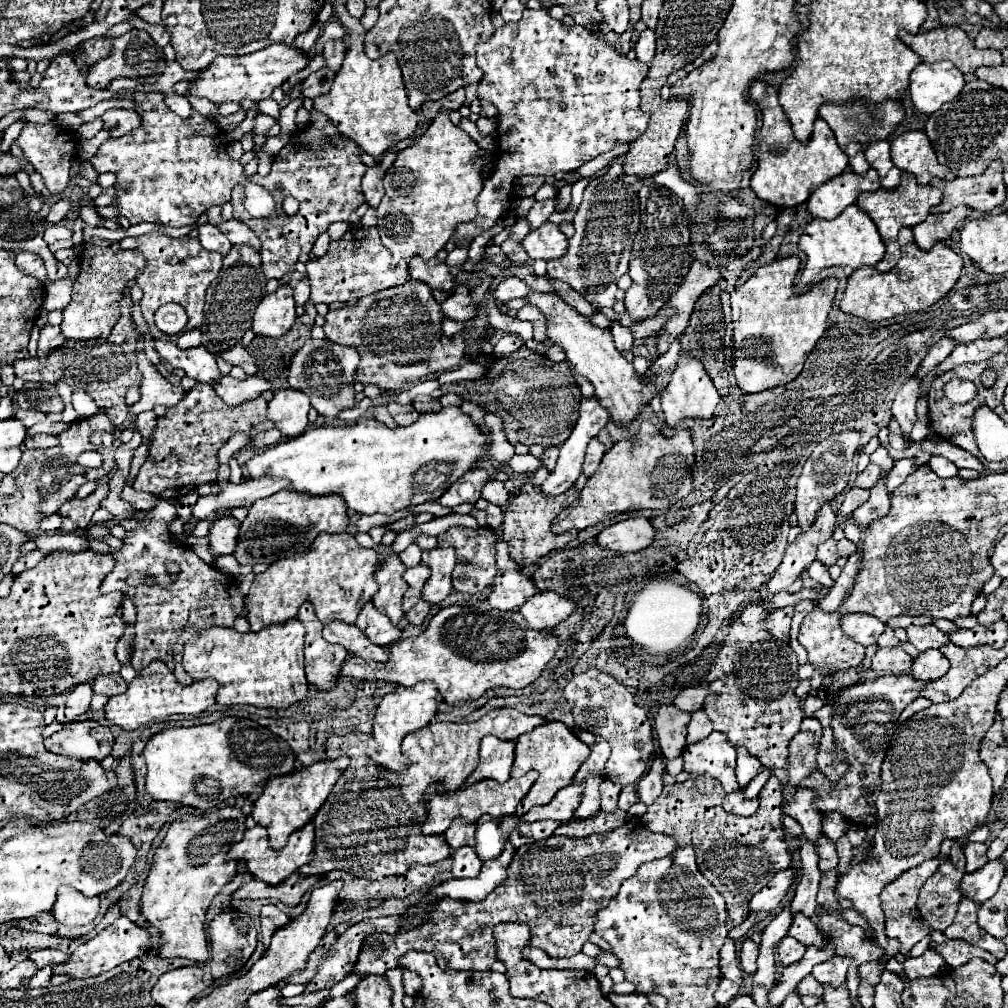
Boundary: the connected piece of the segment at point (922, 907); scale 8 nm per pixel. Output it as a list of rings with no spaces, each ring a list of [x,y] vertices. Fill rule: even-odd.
[[[944,840],[942,848],[940,848],[940,868],[934,876],[930,876],[930,880],[926,880],[926,884],[920,890],[920,898],[918,898],[918,910],[922,914],[922,918],[934,928],[934,930],[946,930],[958,910],[958,902],[962,900],[962,894],[958,892],[958,882],[962,880],[962,876],[966,874],[966,858],[962,852],[962,846],[956,840]]]

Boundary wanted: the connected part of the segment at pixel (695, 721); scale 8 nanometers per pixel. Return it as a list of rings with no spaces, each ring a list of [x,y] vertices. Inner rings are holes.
[[[698,710],[692,714],[692,720],[688,724],[688,744],[698,742],[706,738],[712,732],[712,722],[704,710]]]

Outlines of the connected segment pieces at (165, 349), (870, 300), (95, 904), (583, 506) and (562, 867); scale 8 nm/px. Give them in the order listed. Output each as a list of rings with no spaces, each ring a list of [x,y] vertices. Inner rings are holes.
[[[156,340],[154,342],[154,350],[160,354],[160,358],[164,362],[168,362],[174,368],[182,368],[186,372],[186,376],[194,378],[196,382],[216,384],[222,378],[218,366],[216,366],[214,354],[210,354],[204,346],[180,350],[172,342]]]
[[[902,228],[898,242],[902,246],[902,256],[894,270],[882,274],[874,268],[858,268],[852,272],[840,302],[842,312],[864,318],[868,322],[882,322],[898,314],[926,310],[954,288],[962,270],[962,258],[952,248],[948,248],[944,242],[938,242],[930,252],[920,250],[910,228]]]
[[[70,886],[58,888],[58,900],[54,904],[54,918],[64,926],[78,926],[78,924],[90,924],[98,916],[100,900],[98,898],[86,898],[78,890]]]
[[[642,422],[634,440],[616,442],[602,458],[598,470],[588,478],[580,498],[552,522],[552,528],[566,532],[568,528],[588,528],[600,522],[600,514],[622,514],[634,510],[668,508],[686,498],[692,490],[694,446],[688,430],[680,430],[672,438],[664,438],[650,422]]]
[[[630,818],[624,826],[616,828],[614,832],[608,834],[594,834],[588,838],[588,848],[586,848],[586,838],[582,840],[568,840],[562,836],[550,836],[546,840],[538,840],[530,844],[530,848],[522,846],[516,850],[516,856],[510,864],[508,878],[498,886],[486,900],[482,902],[460,902],[460,900],[440,900],[436,910],[430,914],[430,920],[426,920],[422,926],[400,932],[400,934],[374,934],[368,936],[366,948],[362,948],[362,956],[356,964],[354,974],[384,974],[390,968],[396,968],[400,956],[404,956],[408,950],[426,950],[436,956],[440,968],[452,968],[452,970],[490,970],[494,964],[494,938],[492,938],[492,928],[502,922],[514,922],[514,920],[526,920],[532,928],[532,946],[542,948],[548,952],[550,958],[570,958],[578,954],[588,942],[588,936],[594,932],[594,922],[598,910],[606,908],[610,898],[616,896],[620,884],[634,876],[634,872],[644,864],[654,858],[668,856],[674,852],[676,844],[662,834],[650,832],[638,818]]]

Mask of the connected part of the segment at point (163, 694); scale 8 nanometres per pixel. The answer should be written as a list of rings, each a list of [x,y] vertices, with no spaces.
[[[156,662],[154,668],[158,670],[158,674],[156,672],[138,674],[128,684],[128,690],[122,696],[114,696],[108,700],[104,712],[106,712],[106,720],[110,720],[112,726],[118,726],[122,730],[136,730],[142,724],[148,724],[152,720],[166,720],[168,716],[174,716],[174,714],[196,716],[214,704],[216,692],[218,692],[216,680],[204,680],[204,682],[194,682],[190,686],[182,686],[176,682],[174,674],[162,662]]]

